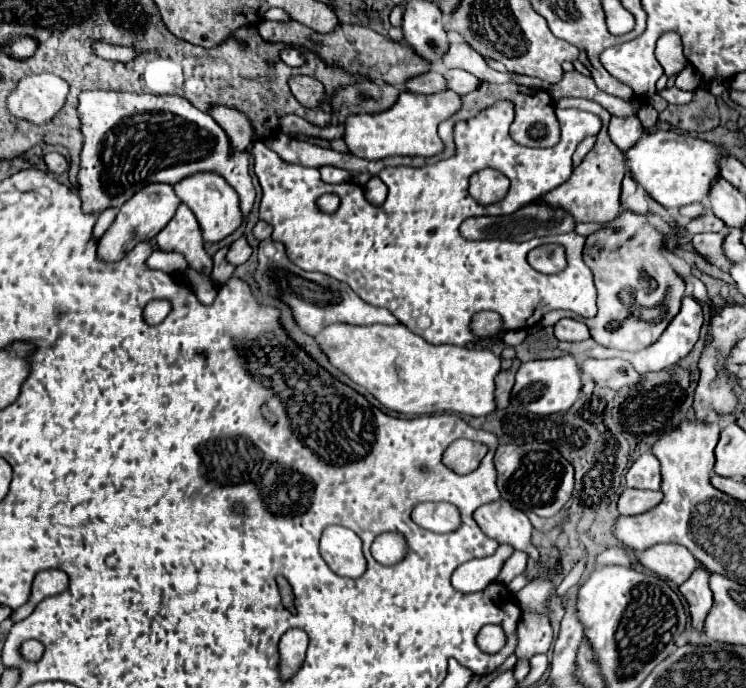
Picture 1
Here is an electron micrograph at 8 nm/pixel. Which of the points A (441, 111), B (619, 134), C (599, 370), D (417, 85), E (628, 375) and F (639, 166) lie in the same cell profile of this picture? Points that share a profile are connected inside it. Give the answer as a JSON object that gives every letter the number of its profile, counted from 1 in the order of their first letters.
{"A":1,"B":2,"C":3,"D":4,"E":3,"F":5}

